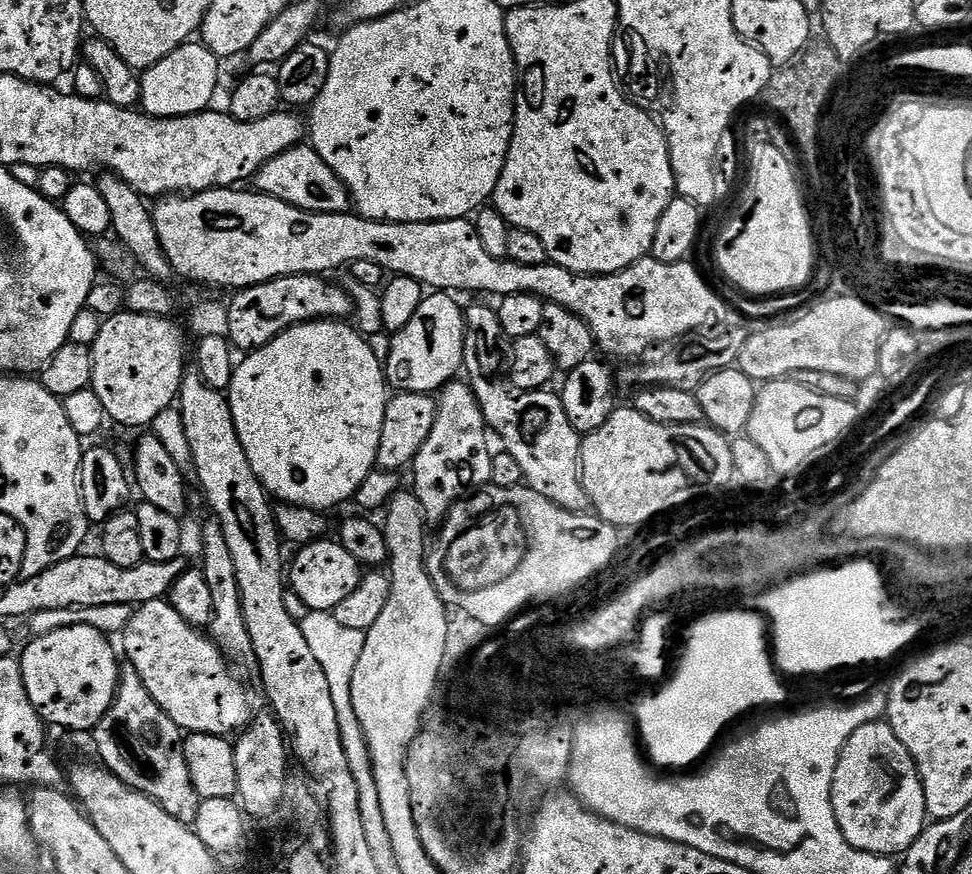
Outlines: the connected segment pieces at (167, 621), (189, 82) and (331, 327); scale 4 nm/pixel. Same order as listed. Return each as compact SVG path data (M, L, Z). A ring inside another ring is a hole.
M167 599L139 605L124 627L122 639L127 663L138 670L150 698L185 733L231 737L248 727L252 708L243 682L232 673L233 665L220 647L201 629L187 624Z
M203 42L183 44L181 48L162 58L162 62L143 71L139 103L143 113L168 119L205 111L211 102L221 63L221 57L212 53Z
M310 320L307 324L295 324L287 328L280 336L275 336L266 346L247 353L244 361L236 364L236 372L227 390L228 405L234 414L234 426L238 430L238 438L242 442L242 450L246 450L246 458L250 462L250 470L258 478L258 482L268 493L281 504L297 504L303 508L329 510L339 504L351 501L355 497L358 486L366 482L366 474L370 474L377 467L376 455L380 449L382 438L382 422L386 418L386 406L390 399L390 388L386 383L386 368L376 357L369 341L360 335L351 323L338 320Z

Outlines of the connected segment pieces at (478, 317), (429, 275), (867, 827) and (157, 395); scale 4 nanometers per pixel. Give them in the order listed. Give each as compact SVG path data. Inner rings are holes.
M484 304L467 305L464 313L464 363L462 368L465 373L468 371L466 380L472 385L472 393L484 412L484 423L493 433L496 431L500 435L500 440L504 443L501 444L503 451L514 454L518 466L522 466L524 484L527 487L542 494L542 498L550 498L550 502L554 502L554 506L562 506L562 510L587 513L590 505L584 489L584 481L580 478L581 433L576 432L574 426L570 426L570 418L566 418L566 410L555 391L515 392L507 387L504 389L496 381L496 371L500 368L500 340L502 341L503 336L504 331L496 316L495 307L487 308Z
M235 187L230 188L212 188L208 192L194 192L191 194L169 194L163 199L159 201L160 205L155 205L152 208L152 225L156 227L156 237L158 238L158 242L162 246L162 250L166 254L166 258L170 263L172 263L172 270L173 273L177 277L185 276L188 280L193 280L196 284L213 284L216 288L232 288L231 290L239 290L241 288L253 288L255 284L265 284L266 282L270 282L271 280L277 280L278 278L282 278L283 276L315 276L317 274L329 274L328 272L332 272L335 268L344 268L347 269L351 264L354 262L362 262L365 260L366 262L378 262L378 266L382 266L384 268L385 273L391 274L392 276L405 276L406 278L414 278L417 280L419 284L424 285L425 289L428 290L440 290L436 288L445 288L445 293L448 294L456 294L452 292L489 292L490 295L496 296L495 298L503 298L505 296L509 296L510 294L530 294L531 296L537 296L538 299L545 301L549 304L557 304L558 306L562 306L566 310L570 310L574 315L578 318L582 318L582 322L586 322L586 326L590 326L590 330L594 334L594 338L596 339L596 347L602 353L609 352L612 356L640 356L643 357L645 353L649 351L647 350L651 344L656 344L655 346L664 346L667 345L669 342L680 339L681 336L687 336L697 330L703 329L705 327L704 324L707 322L708 319L711 318L712 315L716 312L716 296L714 293L708 289L708 284L706 281L700 277L700 272L698 269L692 265L692 262L681 262L679 264L667 264L666 262L658 262L657 260L651 258L645 258L643 260L639 260L638 262L634 262L628 268L623 268L621 272L611 272L609 276L581 276L578 272L571 272L570 270L566 270L562 266L558 266L554 263L547 263L543 264L542 266L522 266L518 262L514 262L513 260L507 258L494 258L494 254L488 253L484 247L482 247L482 242L478 239L478 234L476 233L476 225L473 223L471 219L465 218L462 220L431 220L430 222L422 222L421 224L395 224L394 222L390 222L389 220L367 220L366 217L353 214L351 211L347 212L339 212L338 214L318 214L317 212L303 212L301 208L295 208L294 206L290 206L286 202L282 202L278 198L274 198L273 196L263 196L261 192L255 190L249 190L249 192L240 192L244 190L237 190Z
M888 723L867 724L854 730L854 734L850 734L838 758L838 766L834 770L832 809L846 842L850 842L850 846L854 846L860 852L872 852L875 856L892 858L895 857L895 852L897 854L907 852L918 838L918 834L922 834L929 819L924 787L915 762L910 758L906 746L898 742L898 734L894 734Z
M121 310L101 323L98 338L90 345L92 349L92 389L98 394L111 423L124 428L147 429L162 414L173 407L180 395L180 382L184 379L184 336L171 319L163 316L147 316Z

